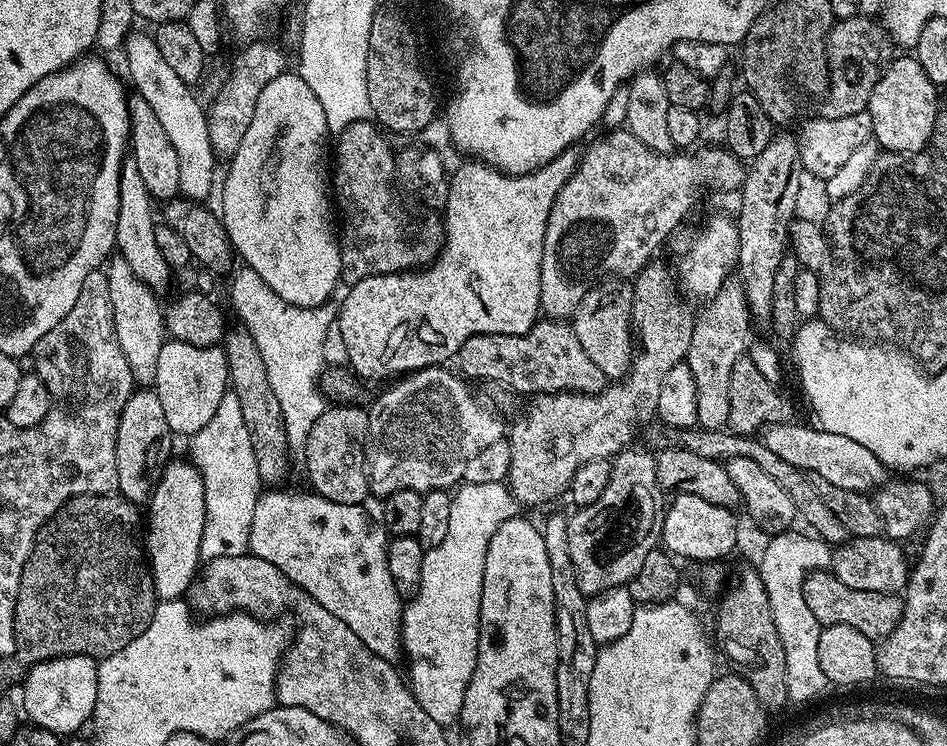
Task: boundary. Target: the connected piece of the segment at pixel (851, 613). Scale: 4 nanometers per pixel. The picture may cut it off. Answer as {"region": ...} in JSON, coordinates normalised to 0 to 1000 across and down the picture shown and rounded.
{"region":[[[876,764],[854,765],[847,786],[847,802],[851,802],[855,823],[860,823],[860,828],[868,839],[900,839],[922,861],[928,861],[940,851],[955,822],[955,807],[949,798],[941,794],[898,791],[898,786],[885,780],[885,775]]]}

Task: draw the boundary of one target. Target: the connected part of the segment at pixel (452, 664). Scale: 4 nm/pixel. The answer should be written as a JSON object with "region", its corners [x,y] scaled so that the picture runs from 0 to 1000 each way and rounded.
{"region":[[[487,647],[480,655],[475,678],[475,710],[471,710],[471,721],[463,732],[449,739],[444,788],[424,820],[422,855],[429,885],[431,879],[430,916],[441,946],[458,968],[470,973],[485,966],[492,920],[503,897],[511,735],[517,732],[520,713],[526,710],[530,696],[528,661],[534,670],[541,666],[535,647]]]}

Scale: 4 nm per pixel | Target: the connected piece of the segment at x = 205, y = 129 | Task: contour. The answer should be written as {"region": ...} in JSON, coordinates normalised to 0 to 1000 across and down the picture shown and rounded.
{"region":[[[140,42],[132,54],[129,72],[133,75],[133,91],[145,127],[162,143],[174,178],[178,181],[188,213],[188,244],[191,261],[199,268],[219,269],[226,249],[230,212],[225,206],[219,149],[203,126],[204,117],[192,107],[176,87],[162,47]]]}

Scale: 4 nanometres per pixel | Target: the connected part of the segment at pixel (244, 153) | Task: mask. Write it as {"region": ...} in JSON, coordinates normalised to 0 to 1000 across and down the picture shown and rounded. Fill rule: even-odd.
{"region":[[[302,94],[272,126],[268,164],[256,185],[256,196],[243,216],[245,224],[245,295],[237,295],[241,326],[261,358],[267,359],[304,408],[337,413],[352,401],[351,390],[361,375],[360,323],[351,307],[353,273],[348,267],[348,236],[342,232],[342,208],[348,204],[348,178],[340,137],[312,95]]]}

